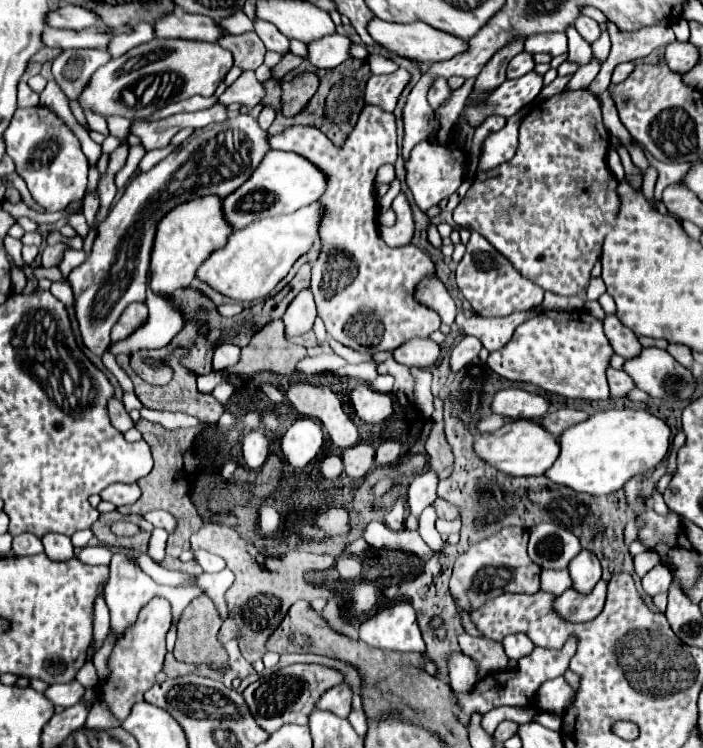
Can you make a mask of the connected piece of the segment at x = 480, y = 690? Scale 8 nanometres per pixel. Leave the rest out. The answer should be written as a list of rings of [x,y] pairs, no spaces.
[[[571,636],[562,649],[560,650],[545,650],[545,648],[533,648],[531,654],[521,658],[521,666],[515,672],[493,672],[487,674],[483,680],[479,680],[471,692],[465,694],[457,694],[453,692],[453,696],[457,698],[457,722],[461,722],[461,726],[469,728],[471,716],[473,714],[485,714],[493,708],[499,706],[523,706],[529,708],[539,686],[549,680],[549,678],[557,678],[562,676],[568,669],[569,662],[576,652],[577,638]]]

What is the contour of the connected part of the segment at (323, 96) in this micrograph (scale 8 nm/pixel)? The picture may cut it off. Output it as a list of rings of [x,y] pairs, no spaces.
[[[345,60],[341,66],[333,68],[333,70],[321,70],[321,68],[315,68],[313,64],[309,62],[303,62],[297,70],[289,72],[285,76],[285,80],[297,76],[299,72],[313,72],[319,76],[321,84],[319,84],[319,90],[317,94],[311,98],[309,106],[305,108],[305,116],[299,116],[299,124],[313,124],[315,128],[319,128],[321,132],[325,132],[337,146],[343,144],[343,140],[349,136],[349,132],[353,130],[355,122],[357,122],[357,116],[361,112],[361,108],[365,106],[363,102],[363,94],[365,94],[365,84],[371,76],[371,70],[369,70],[369,64],[367,60]]]

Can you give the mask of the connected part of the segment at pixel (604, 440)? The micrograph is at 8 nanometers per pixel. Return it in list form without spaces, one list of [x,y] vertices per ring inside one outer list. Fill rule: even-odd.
[[[605,410],[589,416],[559,436],[561,454],[545,476],[577,492],[611,494],[631,478],[655,470],[671,448],[671,428],[647,410]]]

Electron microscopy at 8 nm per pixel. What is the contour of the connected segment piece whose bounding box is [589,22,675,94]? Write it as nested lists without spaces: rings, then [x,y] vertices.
[[[609,22],[609,36],[611,36],[611,54],[607,62],[601,66],[601,72],[597,78],[591,82],[589,90],[593,94],[601,94],[601,90],[609,88],[613,68],[619,62],[629,62],[637,58],[649,56],[657,48],[665,48],[669,42],[675,40],[675,34],[669,26],[647,26],[637,32],[621,32],[619,28],[613,28]]]

